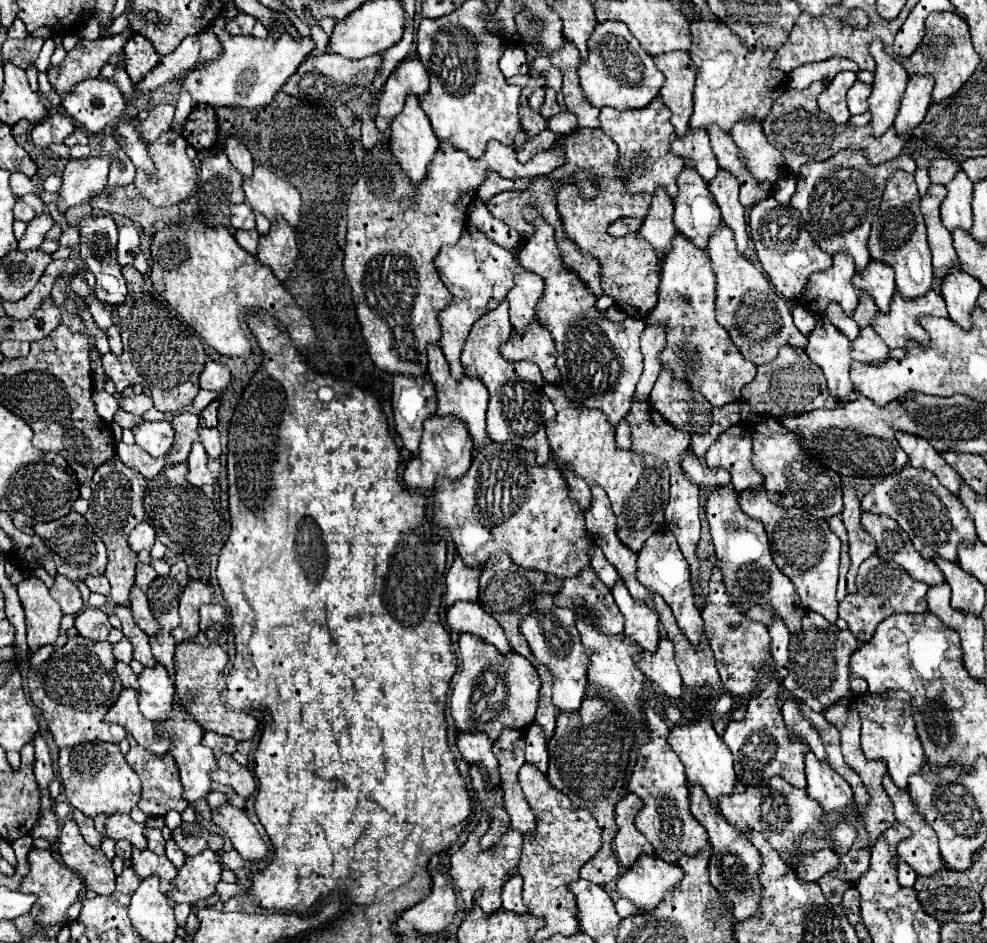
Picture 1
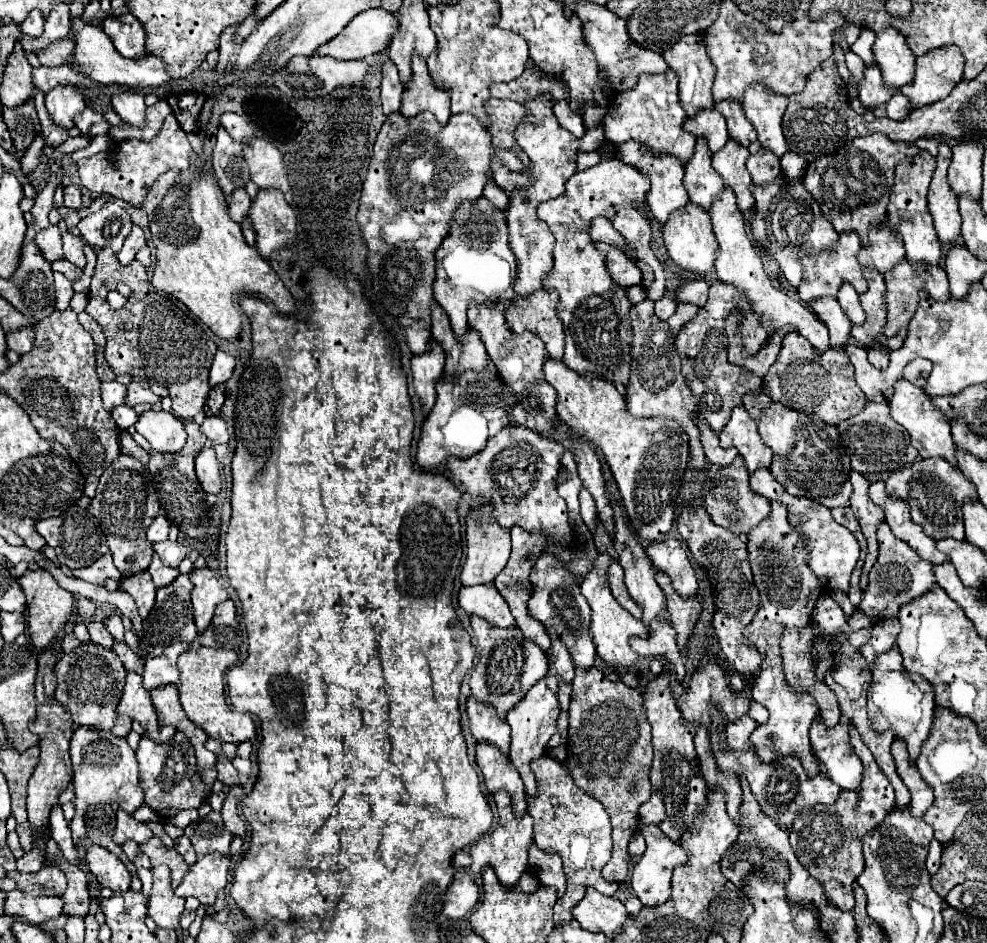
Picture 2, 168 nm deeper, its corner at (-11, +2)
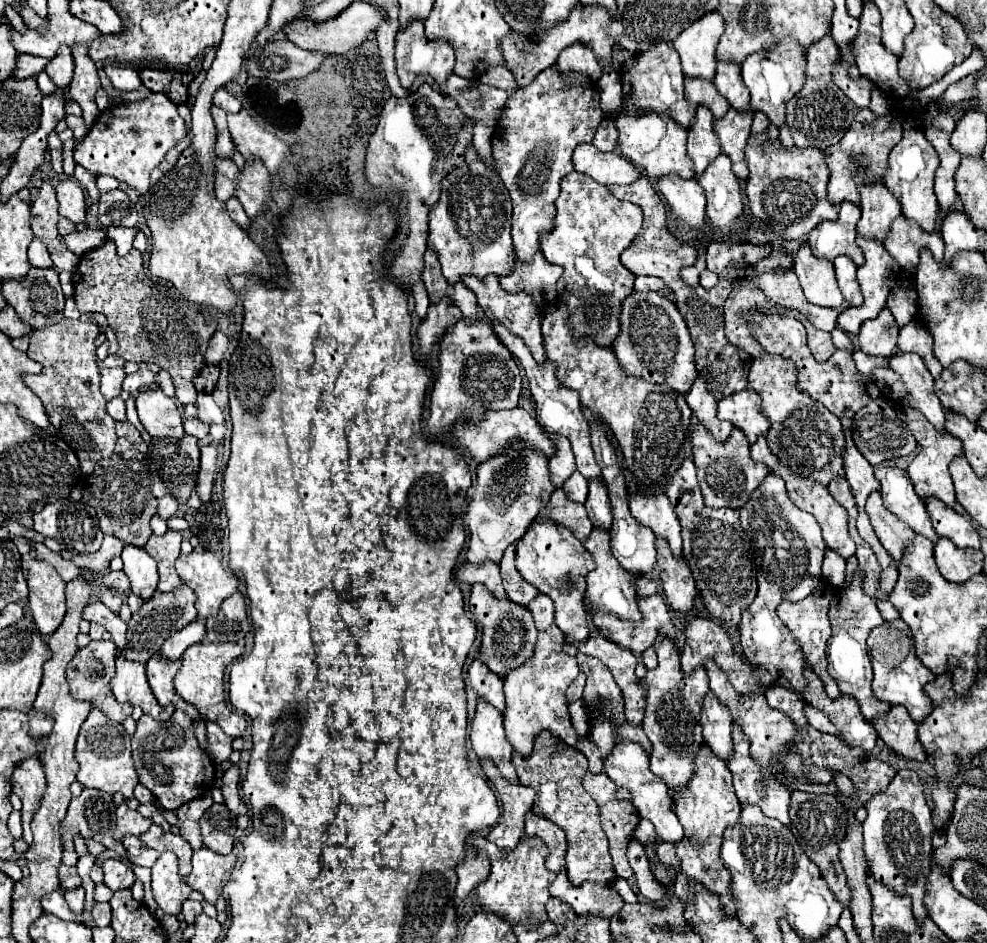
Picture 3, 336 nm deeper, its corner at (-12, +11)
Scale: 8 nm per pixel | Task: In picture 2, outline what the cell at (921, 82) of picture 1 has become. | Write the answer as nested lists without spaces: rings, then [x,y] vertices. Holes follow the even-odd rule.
[[[958,46],[932,48],[930,54],[916,58],[914,80],[900,90],[910,98],[914,108],[922,108],[936,100],[942,100],[964,74],[964,56]]]

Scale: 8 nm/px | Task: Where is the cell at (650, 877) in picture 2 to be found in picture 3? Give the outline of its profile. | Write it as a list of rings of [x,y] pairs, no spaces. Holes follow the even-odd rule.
[[[631,741],[617,743],[613,753],[609,753],[609,757],[605,759],[605,773],[611,777],[613,783],[617,783],[619,787],[623,787],[631,793],[633,807],[639,811],[639,815],[643,819],[649,819],[655,825],[659,841],[673,843],[673,845],[677,845],[681,841],[683,827],[681,827],[681,823],[679,823],[679,819],[671,807],[667,785],[661,779],[657,779],[657,775],[653,775],[653,771],[649,769],[649,757],[641,749],[641,745],[631,743]]]

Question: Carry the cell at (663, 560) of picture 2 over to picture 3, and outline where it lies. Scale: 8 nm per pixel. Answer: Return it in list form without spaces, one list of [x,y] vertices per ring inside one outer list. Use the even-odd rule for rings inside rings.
[[[641,493],[629,495],[629,509],[631,515],[645,527],[649,527],[657,537],[663,537],[675,559],[683,557],[681,549],[681,527],[677,521],[677,515],[673,513],[667,495],[653,495],[645,497]]]

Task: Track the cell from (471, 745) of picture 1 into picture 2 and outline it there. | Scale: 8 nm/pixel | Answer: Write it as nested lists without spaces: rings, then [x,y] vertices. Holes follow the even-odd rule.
[[[472,696],[466,702],[466,710],[470,716],[470,728],[478,742],[496,744],[504,754],[510,748],[510,726],[506,720],[500,720],[494,706],[484,702],[476,702]]]

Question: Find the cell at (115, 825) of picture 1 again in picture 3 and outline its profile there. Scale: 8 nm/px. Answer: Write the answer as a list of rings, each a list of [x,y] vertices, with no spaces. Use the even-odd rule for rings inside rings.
[[[121,803],[117,807],[117,825],[115,825],[115,833],[113,837],[117,841],[123,839],[123,835],[131,833],[131,835],[141,835],[151,827],[151,819],[143,817],[139,811],[131,811],[127,807],[127,803]]]

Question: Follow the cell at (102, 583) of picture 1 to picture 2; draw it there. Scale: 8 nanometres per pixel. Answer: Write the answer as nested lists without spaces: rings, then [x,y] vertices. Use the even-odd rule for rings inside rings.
[[[104,554],[104,558],[108,558],[108,562],[102,562],[100,558],[88,566],[88,568],[78,568],[74,570],[74,576],[80,578],[80,580],[88,580],[88,582],[94,582],[94,580],[100,580],[100,584],[104,584],[106,578],[114,578],[114,580],[120,580],[122,574],[116,570],[116,566],[110,562],[110,554]]]

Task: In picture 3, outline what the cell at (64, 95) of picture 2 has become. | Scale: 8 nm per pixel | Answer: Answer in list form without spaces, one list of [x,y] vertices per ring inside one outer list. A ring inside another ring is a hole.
[[[61,49],[61,53],[57,53],[57,57],[49,63],[49,69],[45,69],[45,73],[51,77],[55,87],[65,89],[73,79],[73,69],[75,69],[75,63],[69,49]]]

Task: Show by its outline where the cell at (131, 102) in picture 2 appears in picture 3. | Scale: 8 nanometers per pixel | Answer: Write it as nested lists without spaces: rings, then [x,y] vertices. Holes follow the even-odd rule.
[[[107,65],[105,73],[113,83],[113,87],[119,91],[135,91],[143,85],[139,79],[139,73],[129,65]]]

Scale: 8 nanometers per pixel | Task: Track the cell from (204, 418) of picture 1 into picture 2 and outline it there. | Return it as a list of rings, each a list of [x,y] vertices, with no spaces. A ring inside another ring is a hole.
[[[214,386],[208,394],[208,404],[204,406],[206,414],[218,414],[224,404],[224,386]]]

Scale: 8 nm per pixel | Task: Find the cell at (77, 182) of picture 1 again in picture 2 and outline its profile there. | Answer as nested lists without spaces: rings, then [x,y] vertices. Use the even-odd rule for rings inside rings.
[[[66,186],[64,188],[64,206],[70,210],[78,210],[80,208],[80,188],[78,186]]]

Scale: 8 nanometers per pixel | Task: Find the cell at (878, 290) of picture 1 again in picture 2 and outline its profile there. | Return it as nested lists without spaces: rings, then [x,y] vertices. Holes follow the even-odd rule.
[[[888,218],[870,230],[868,246],[864,246],[858,254],[858,262],[868,268],[878,268],[882,274],[892,270],[900,260],[904,260],[904,246],[900,246],[900,238],[888,230]]]

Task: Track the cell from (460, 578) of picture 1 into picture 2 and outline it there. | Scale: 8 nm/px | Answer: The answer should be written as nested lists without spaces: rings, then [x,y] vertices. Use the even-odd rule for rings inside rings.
[[[484,506],[484,510],[480,510],[480,518],[472,518],[472,512],[466,518],[466,548],[468,548],[468,554],[466,554],[466,562],[462,566],[462,574],[460,574],[460,580],[462,580],[464,586],[494,582],[494,578],[502,572],[502,568],[508,562],[510,530],[496,526],[496,522],[492,522],[492,518],[488,518],[488,514],[492,514],[492,512],[488,510],[488,506]]]

